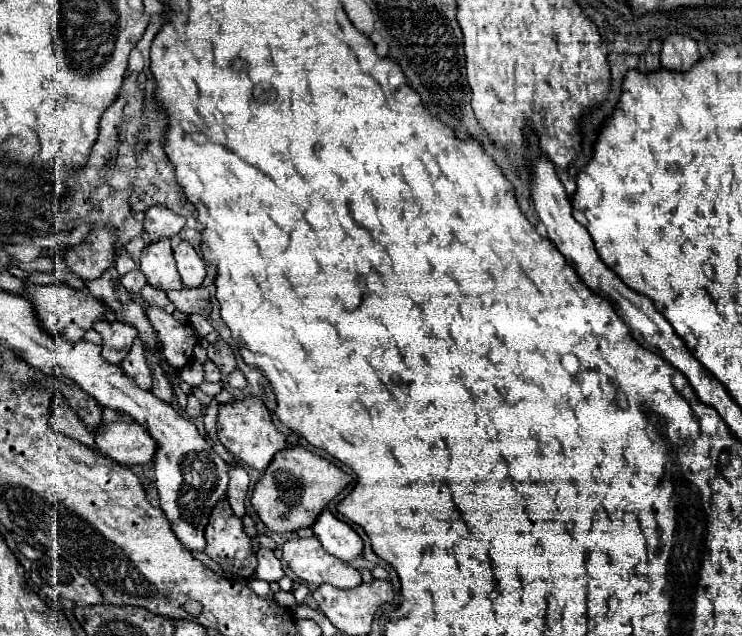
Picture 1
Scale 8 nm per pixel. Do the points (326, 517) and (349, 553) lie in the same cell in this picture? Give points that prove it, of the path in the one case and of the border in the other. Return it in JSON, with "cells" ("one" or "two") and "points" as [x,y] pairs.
{"cells":"one","points":[[328,541],[343,550]]}

